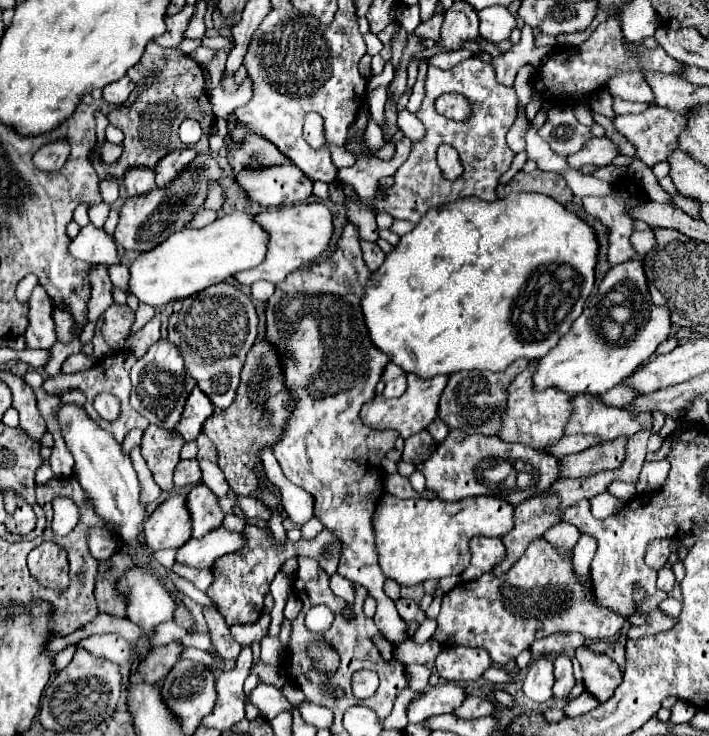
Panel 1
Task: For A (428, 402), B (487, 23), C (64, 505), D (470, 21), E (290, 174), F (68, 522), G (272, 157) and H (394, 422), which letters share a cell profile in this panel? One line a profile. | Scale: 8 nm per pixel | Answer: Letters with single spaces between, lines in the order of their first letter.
A H
B
C F
D
E
G

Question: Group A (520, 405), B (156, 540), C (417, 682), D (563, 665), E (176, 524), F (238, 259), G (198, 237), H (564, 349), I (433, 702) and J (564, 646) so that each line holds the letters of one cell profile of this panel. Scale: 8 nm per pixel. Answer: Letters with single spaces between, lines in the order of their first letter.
A
B E
C
D
F G
H
I
J

